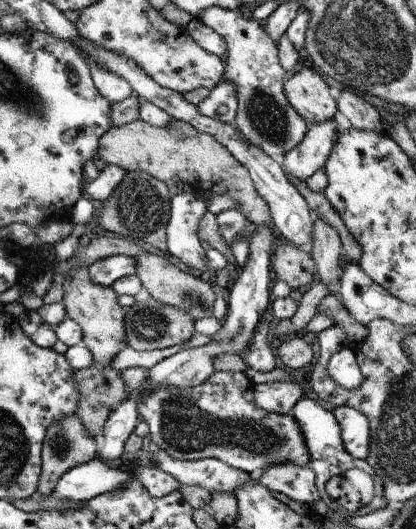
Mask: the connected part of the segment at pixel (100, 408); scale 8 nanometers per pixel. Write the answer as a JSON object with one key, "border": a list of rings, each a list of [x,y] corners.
{"border":[[[96,366],[75,370],[75,381],[79,392],[79,402],[75,414],[81,420],[85,433],[93,439],[100,438],[104,423],[108,415],[127,397],[125,386],[119,377],[119,371],[108,366]]]}

